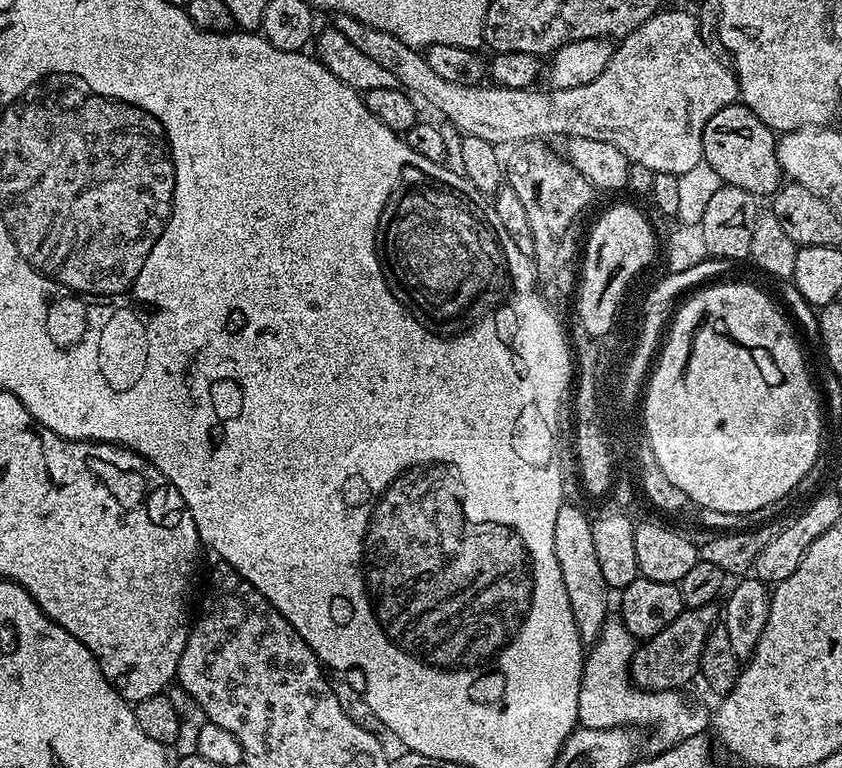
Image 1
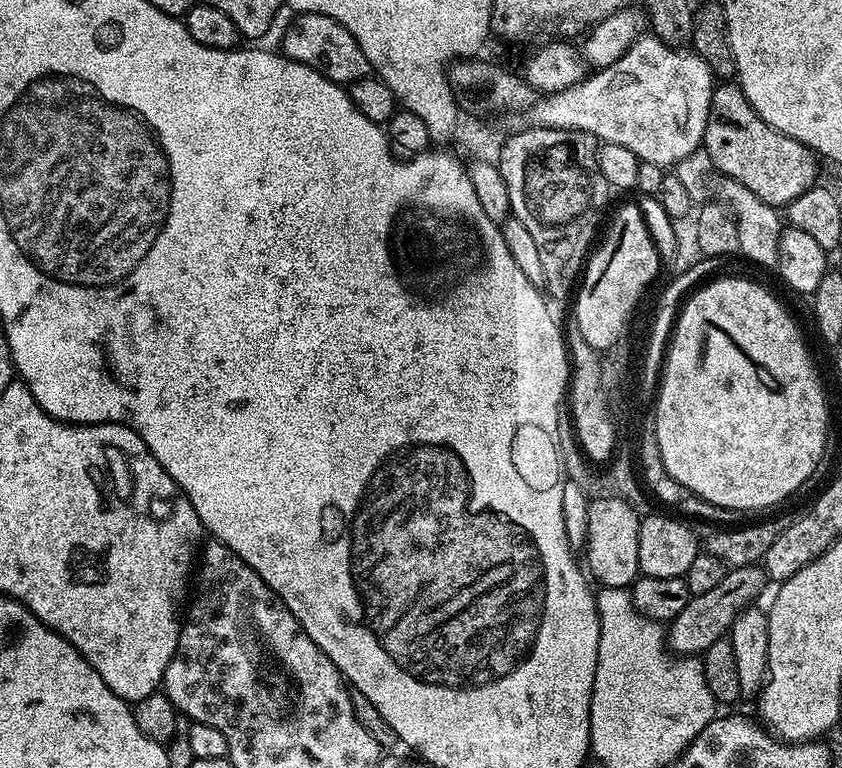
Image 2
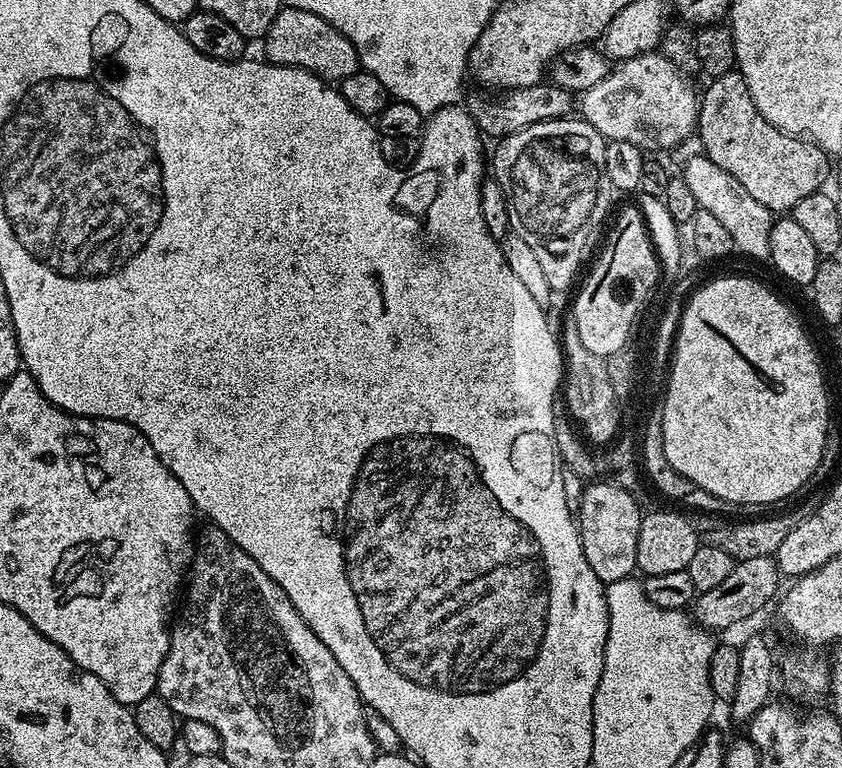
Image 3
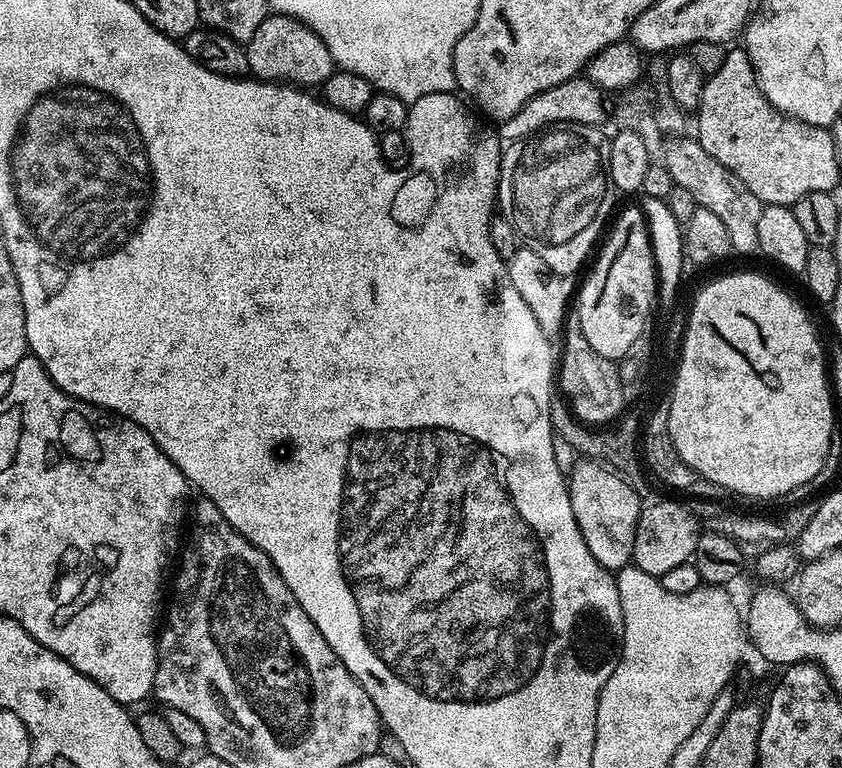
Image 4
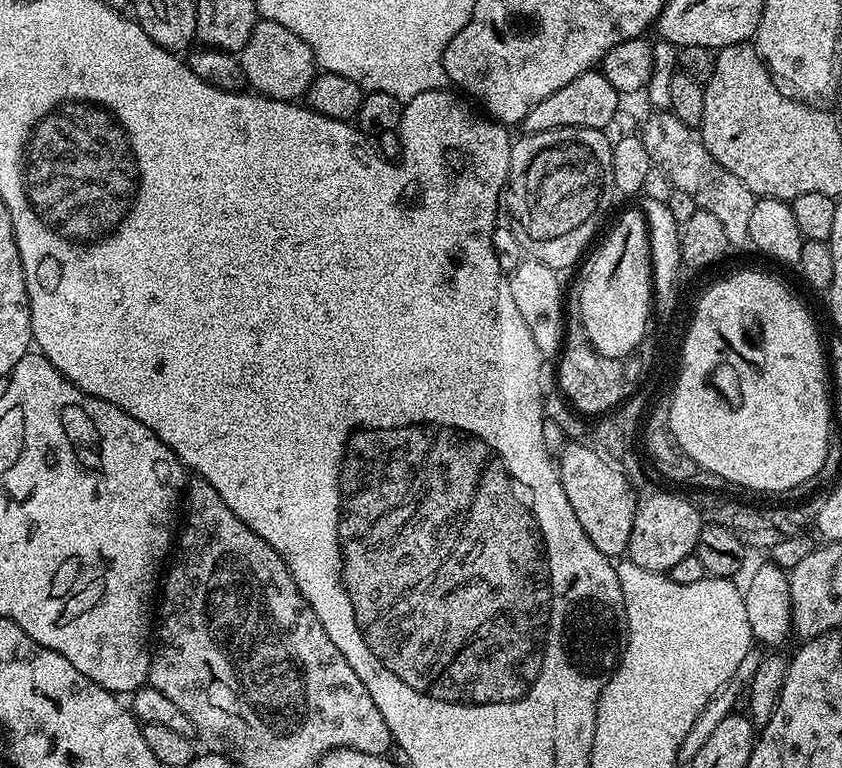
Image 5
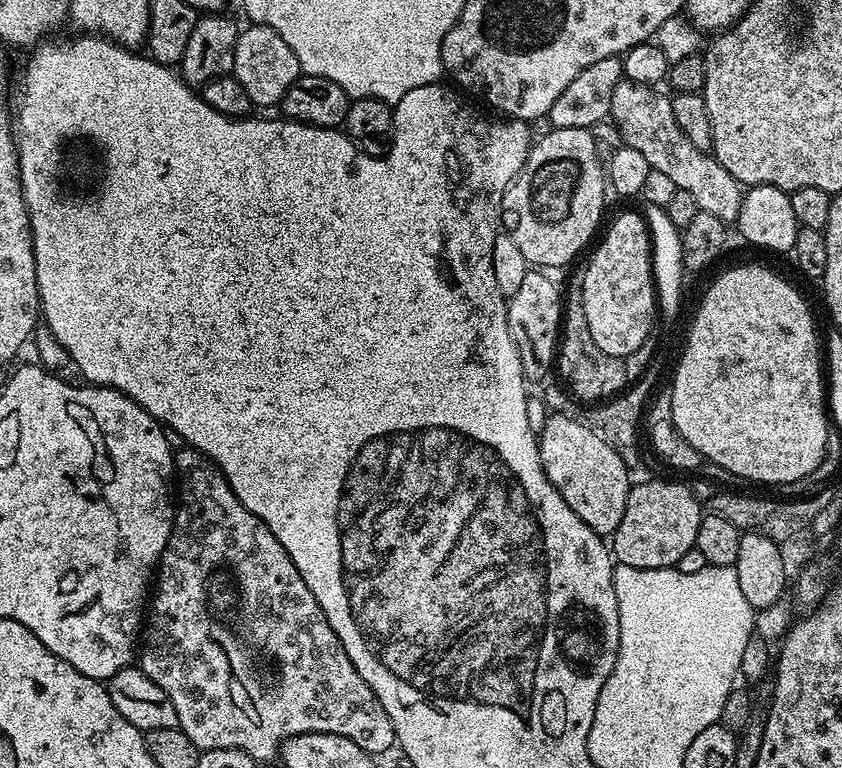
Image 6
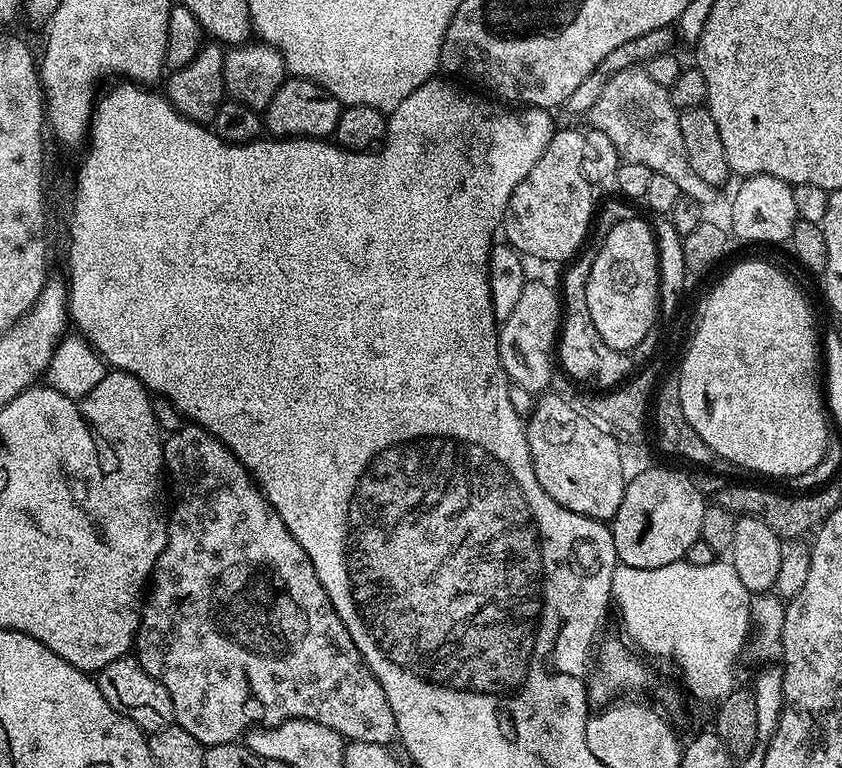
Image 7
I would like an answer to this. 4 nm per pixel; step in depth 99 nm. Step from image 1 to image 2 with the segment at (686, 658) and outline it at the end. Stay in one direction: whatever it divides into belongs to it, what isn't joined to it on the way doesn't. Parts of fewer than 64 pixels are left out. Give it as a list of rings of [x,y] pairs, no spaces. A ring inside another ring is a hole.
[[[749,566],[747,568],[734,568],[725,571],[722,582],[714,586],[714,590],[709,590],[707,594],[693,596],[688,604],[670,622],[670,627],[666,632],[666,644],[672,648],[677,657],[696,658],[706,651],[714,642],[725,639],[737,614],[742,609],[749,607],[752,600],[766,585],[766,577],[763,567]]]

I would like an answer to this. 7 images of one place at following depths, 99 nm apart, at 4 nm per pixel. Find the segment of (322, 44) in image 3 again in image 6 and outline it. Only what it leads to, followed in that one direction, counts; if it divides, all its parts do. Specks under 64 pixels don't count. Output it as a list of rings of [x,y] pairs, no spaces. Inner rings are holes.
[[[252,24],[248,29],[241,31],[236,37],[236,45],[230,53],[232,59],[231,75],[246,90],[248,97],[252,99],[253,105],[272,104],[279,105],[281,97],[291,84],[299,81],[302,73],[300,63],[294,58],[294,50],[282,42],[282,38],[272,28],[265,24]]]

